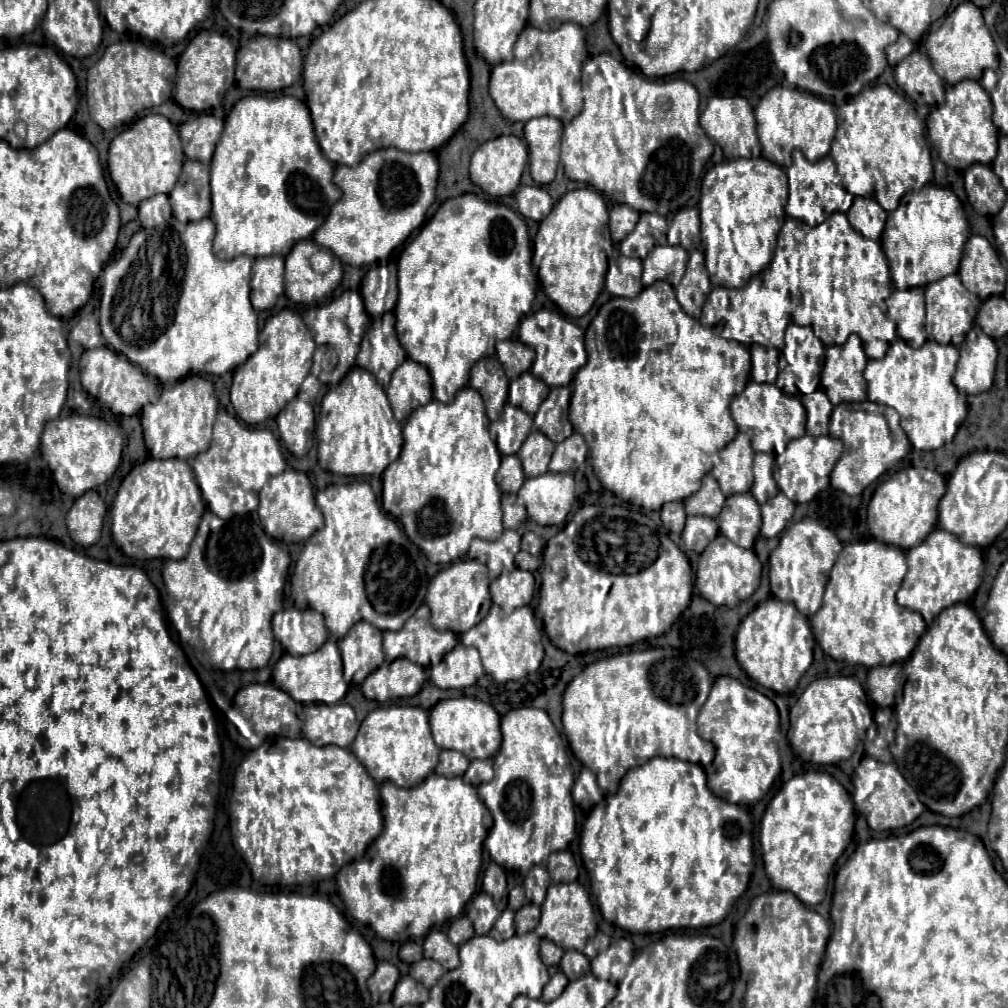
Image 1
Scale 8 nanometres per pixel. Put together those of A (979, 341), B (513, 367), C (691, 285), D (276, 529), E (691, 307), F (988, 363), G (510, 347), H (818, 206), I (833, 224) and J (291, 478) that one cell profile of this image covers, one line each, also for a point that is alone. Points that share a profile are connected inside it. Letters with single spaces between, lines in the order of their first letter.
A F
B G
C E
D J
H
I

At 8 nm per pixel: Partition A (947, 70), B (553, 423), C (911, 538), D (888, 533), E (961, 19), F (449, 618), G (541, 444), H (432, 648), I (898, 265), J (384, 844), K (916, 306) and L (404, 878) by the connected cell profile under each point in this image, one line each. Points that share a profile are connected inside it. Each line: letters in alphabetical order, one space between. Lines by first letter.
A E
B
C D
F
G
H
I
J L
K

